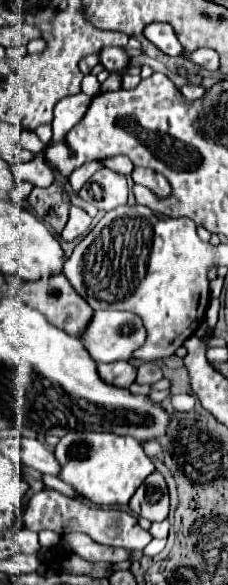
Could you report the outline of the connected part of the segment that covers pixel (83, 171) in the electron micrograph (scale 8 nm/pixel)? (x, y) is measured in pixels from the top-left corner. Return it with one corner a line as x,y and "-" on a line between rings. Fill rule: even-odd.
85,163
85,165
81,165
75,173
71,173
71,177
69,177
69,183
71,183
71,189
81,189
83,185
85,185
85,181
95,173
95,171
99,171
99,169
103,169
105,165
103,163

